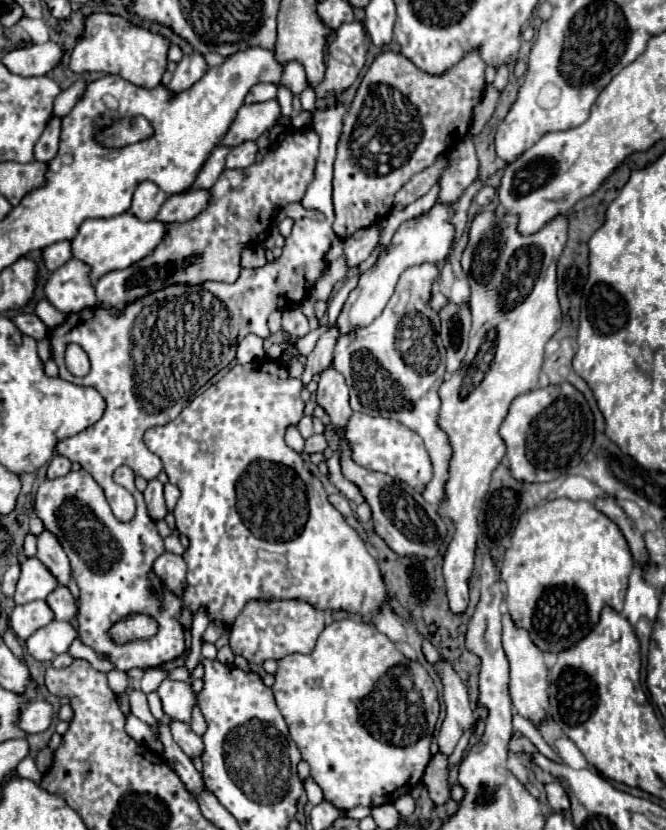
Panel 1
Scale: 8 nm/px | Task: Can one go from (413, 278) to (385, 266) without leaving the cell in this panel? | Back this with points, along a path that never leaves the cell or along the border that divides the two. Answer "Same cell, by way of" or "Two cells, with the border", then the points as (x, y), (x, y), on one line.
Two cells, with the border (373, 320), (378, 318), (385, 309), (401, 274), (405, 270), (424, 263), (433, 263), (439, 266)

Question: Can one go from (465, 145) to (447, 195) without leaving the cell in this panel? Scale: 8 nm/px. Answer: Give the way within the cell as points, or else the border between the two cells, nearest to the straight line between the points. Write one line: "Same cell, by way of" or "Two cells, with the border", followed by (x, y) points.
Same cell, by way of (450, 183)

